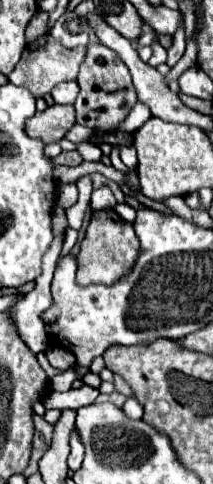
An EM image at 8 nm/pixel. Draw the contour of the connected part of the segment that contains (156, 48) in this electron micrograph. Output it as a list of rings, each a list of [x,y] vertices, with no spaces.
[[[155,42],[151,48],[153,48],[153,56],[151,56],[149,64],[151,64],[151,66],[165,64],[165,62],[167,62],[167,50],[165,50],[165,48],[163,48],[159,42]]]

